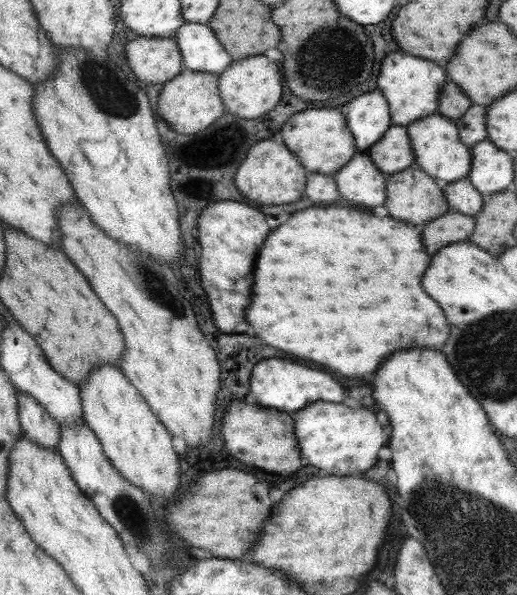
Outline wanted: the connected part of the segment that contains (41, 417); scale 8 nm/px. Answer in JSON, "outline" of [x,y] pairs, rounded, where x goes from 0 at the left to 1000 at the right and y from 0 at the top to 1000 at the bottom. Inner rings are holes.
{"outline":[[[33,657],[31,667],[37,716],[48,736],[110,758],[116,719],[103,701],[66,669],[41,657]]]}

